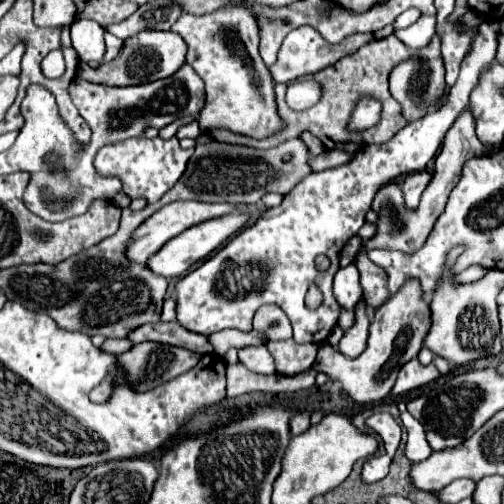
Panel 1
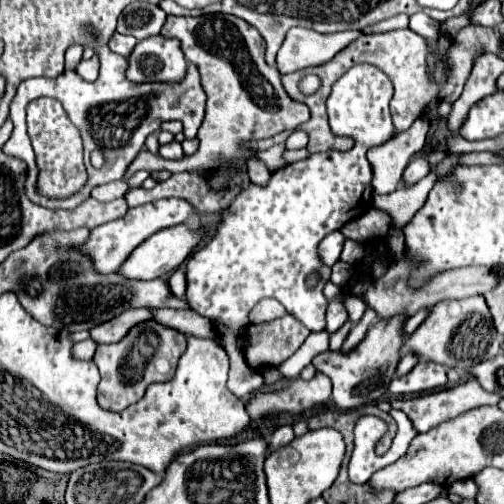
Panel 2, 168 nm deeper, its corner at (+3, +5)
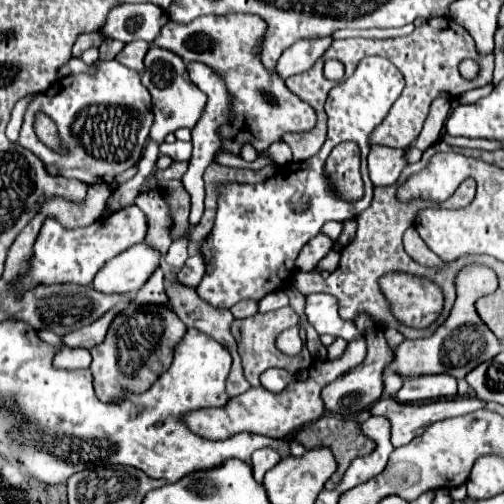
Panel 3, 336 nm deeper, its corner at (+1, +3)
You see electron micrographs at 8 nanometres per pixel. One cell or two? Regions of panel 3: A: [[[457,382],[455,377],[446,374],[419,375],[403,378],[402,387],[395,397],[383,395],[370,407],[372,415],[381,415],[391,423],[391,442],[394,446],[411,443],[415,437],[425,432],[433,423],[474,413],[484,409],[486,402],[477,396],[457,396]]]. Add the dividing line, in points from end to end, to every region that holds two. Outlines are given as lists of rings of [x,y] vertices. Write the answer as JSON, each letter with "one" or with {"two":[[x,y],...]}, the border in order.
{"A":{"two":[[456,396],[410,403],[401,402],[394,397]]}}

